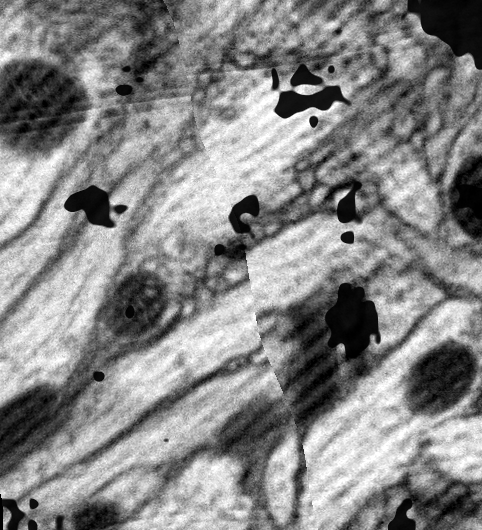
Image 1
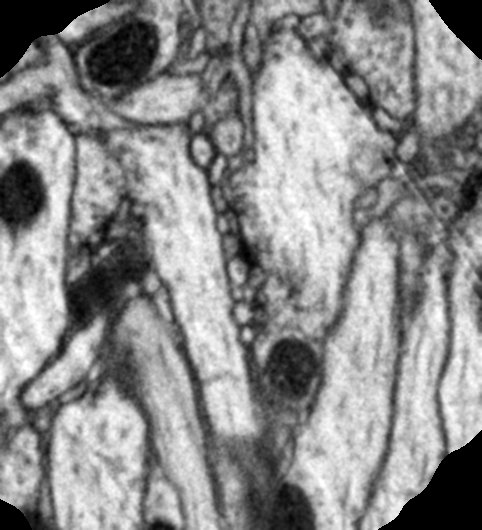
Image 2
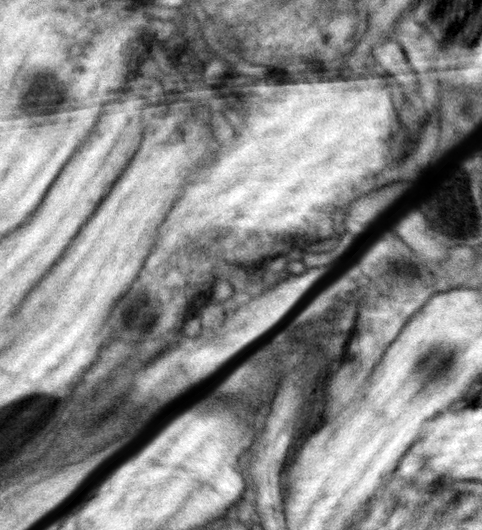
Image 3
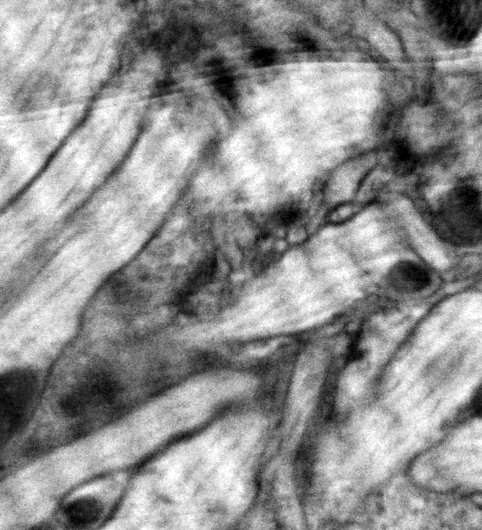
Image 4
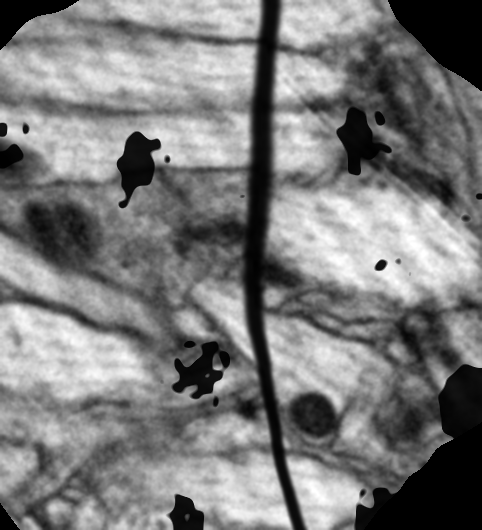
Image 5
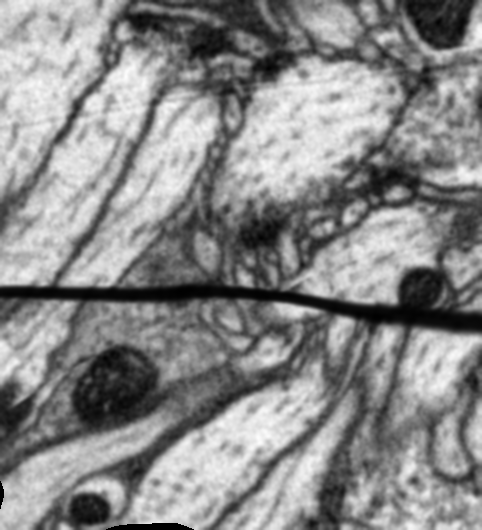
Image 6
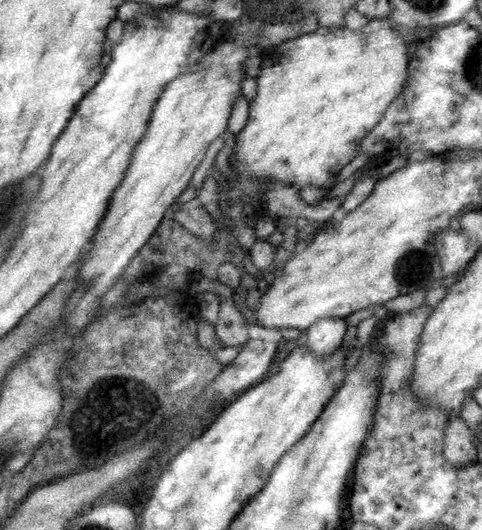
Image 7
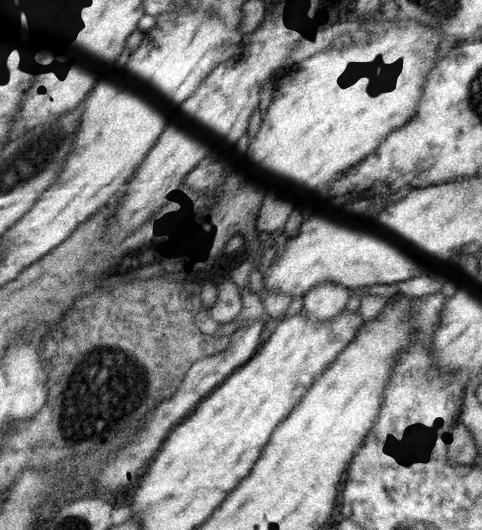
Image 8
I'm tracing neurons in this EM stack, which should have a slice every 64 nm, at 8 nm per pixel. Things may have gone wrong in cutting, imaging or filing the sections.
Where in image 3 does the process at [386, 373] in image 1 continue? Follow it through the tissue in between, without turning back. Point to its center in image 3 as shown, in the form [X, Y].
[446, 355]

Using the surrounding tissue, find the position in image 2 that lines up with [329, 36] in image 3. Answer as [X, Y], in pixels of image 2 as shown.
[363, 37]

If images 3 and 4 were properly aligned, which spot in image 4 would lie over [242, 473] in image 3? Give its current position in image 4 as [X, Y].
[255, 479]

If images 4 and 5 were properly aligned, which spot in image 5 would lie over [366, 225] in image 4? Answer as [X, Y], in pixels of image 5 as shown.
[338, 350]

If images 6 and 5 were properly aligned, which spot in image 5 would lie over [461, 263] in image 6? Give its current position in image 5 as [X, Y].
[356, 433]

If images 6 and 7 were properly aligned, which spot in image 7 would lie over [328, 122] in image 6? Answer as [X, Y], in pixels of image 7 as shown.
[334, 103]

